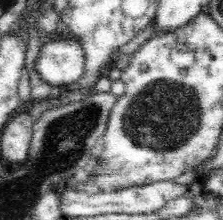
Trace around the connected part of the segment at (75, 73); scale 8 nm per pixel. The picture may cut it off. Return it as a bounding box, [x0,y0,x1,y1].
[36,38,85,86]

